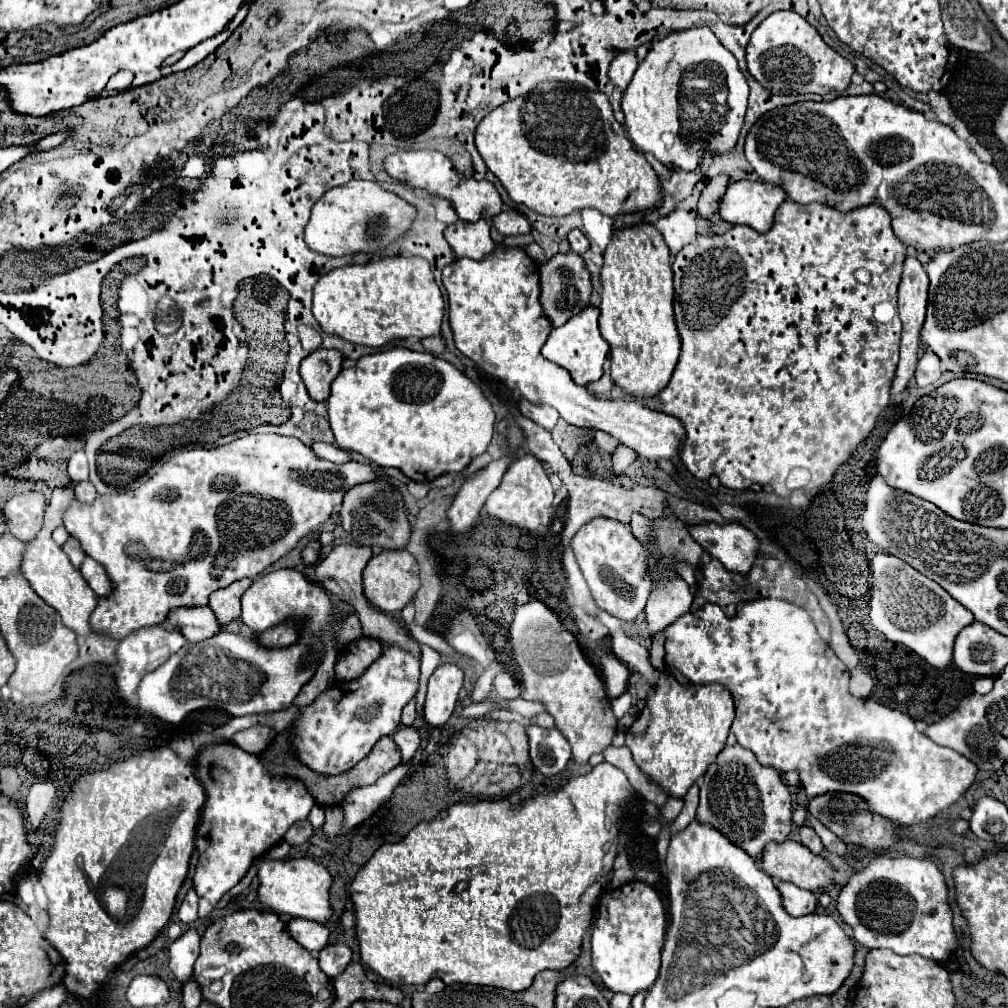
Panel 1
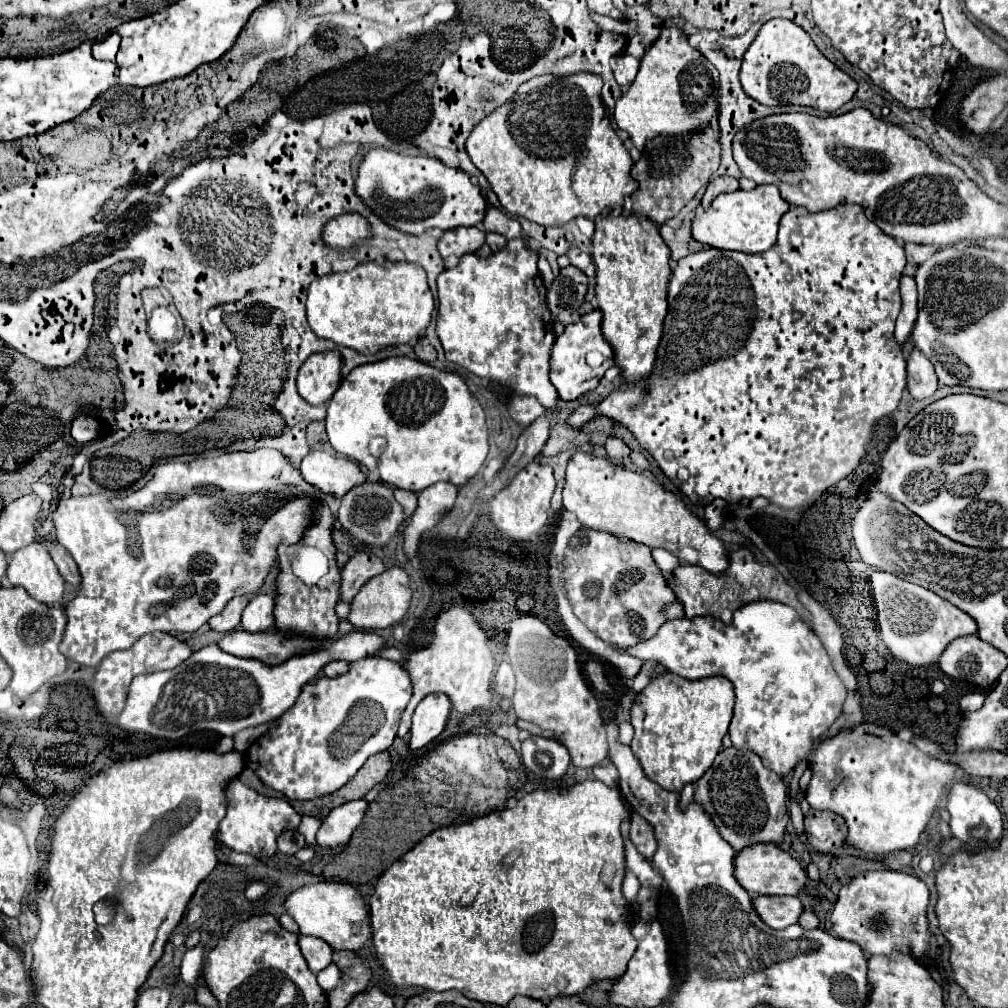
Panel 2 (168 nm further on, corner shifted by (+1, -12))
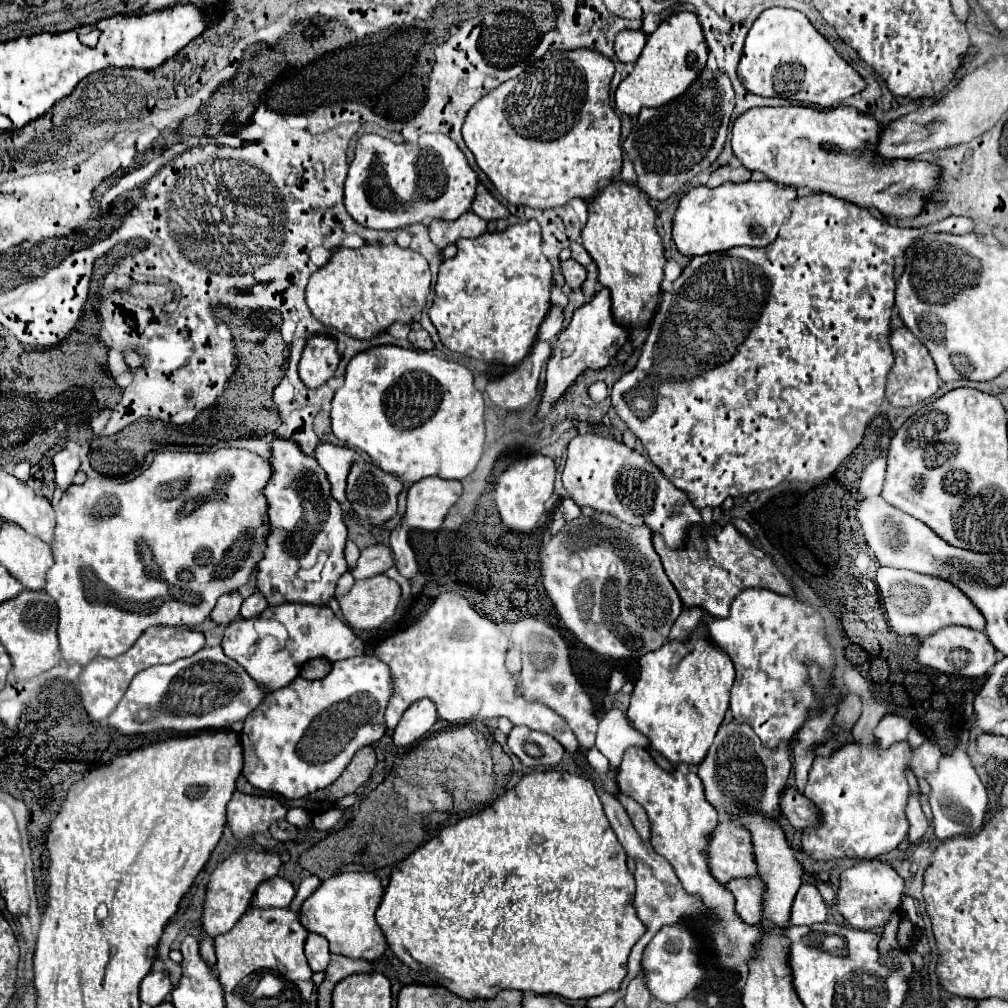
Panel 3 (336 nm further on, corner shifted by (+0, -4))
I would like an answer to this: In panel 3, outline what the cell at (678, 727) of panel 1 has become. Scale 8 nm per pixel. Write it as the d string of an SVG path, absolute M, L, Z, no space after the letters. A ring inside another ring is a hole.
M700 624L686 642L670 640L660 650L644 654L640 660L640 674L632 690L628 720L650 740L650 746L672 764L700 764L704 760L718 726L724 720L730 702L730 688L734 684L734 664L726 652L710 642L708 630Z

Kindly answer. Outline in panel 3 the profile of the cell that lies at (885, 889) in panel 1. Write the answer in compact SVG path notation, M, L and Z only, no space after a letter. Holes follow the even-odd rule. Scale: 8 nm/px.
M860 860L840 874L840 888L836 894L836 904L840 914L848 920L852 928L876 930L894 916L902 912L902 896L906 894L906 882L896 874L896 870L882 860Z

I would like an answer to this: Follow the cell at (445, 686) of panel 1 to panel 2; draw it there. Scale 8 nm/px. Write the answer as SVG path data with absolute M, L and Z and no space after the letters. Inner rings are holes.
M443 692L425 696L413 714L409 746L415 750L435 740L445 730L451 708L453 708L451 700Z

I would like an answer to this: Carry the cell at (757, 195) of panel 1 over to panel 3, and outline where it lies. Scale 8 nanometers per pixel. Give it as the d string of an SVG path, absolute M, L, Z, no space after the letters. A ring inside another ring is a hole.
M770 180L762 182L724 182L718 188L696 186L688 190L674 212L672 240L682 256L694 258L712 252L726 252L734 246L764 248L778 236L780 226L790 214L788 202L796 198L796 190L778 186Z

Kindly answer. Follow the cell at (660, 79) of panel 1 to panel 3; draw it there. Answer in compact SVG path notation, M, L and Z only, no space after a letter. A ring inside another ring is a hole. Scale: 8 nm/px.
M678 12L664 20L654 34L648 36L648 42L634 64L634 70L620 82L616 88L616 108L624 114L636 114L644 106L660 106L668 100L674 100L684 92L698 72L706 66L706 42L702 28L694 12Z

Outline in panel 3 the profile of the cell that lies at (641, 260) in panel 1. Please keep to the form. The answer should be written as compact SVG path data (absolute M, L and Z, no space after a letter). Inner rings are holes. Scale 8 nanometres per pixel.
M612 180L588 202L588 222L582 228L582 246L588 250L592 260L598 266L598 280L602 286L608 286L612 294L612 314L614 320L626 328L646 326L654 316L654 310L660 302L660 284L664 278L664 246L656 230L656 212L652 210L648 196L638 190L636 184L624 180Z

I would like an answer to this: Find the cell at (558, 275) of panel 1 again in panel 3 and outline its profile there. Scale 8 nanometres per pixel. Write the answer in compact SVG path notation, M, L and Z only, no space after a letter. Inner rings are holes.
M570 258L570 260L562 262L560 268L562 268L562 274L564 274L564 278L566 278L568 288L576 290L576 288L580 288L580 286L584 284L584 280L586 280L586 268L580 266L576 260Z

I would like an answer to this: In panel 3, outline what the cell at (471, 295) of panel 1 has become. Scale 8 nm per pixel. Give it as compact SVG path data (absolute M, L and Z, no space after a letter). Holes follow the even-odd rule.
M526 220L522 224L508 226L502 232L486 232L474 240L460 238L456 242L456 256L442 262L438 280L434 286L434 302L430 308L430 320L438 330L440 342L454 352L466 354L482 362L498 362L506 366L518 366L524 356L528 356L538 326L550 310L550 290L552 290L552 266L542 254L542 234L536 220Z

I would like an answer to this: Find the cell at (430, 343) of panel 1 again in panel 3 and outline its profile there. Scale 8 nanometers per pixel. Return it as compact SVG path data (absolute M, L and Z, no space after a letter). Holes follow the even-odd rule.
M412 330L410 334L408 334L408 340L412 342L412 346L414 348L418 348L418 350L432 350L434 348L434 344L432 344L432 338L430 338L430 334L426 332L426 330Z

